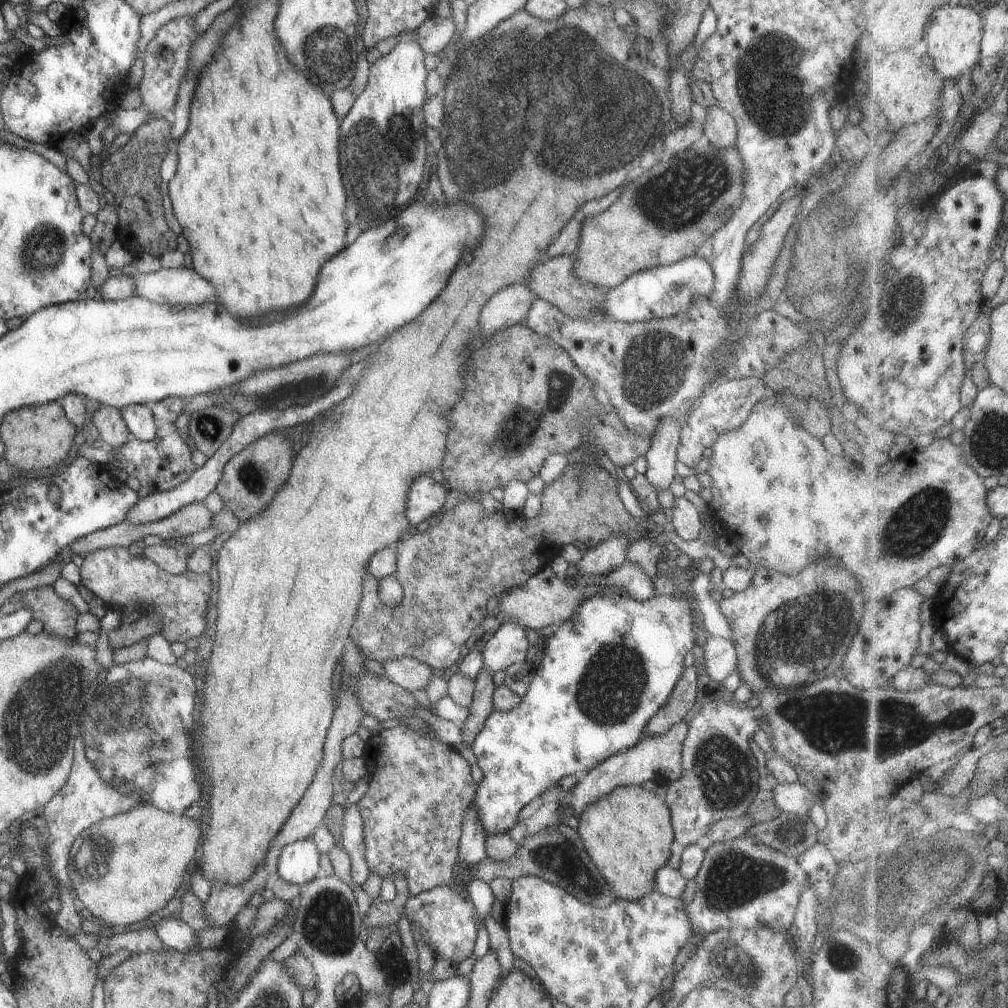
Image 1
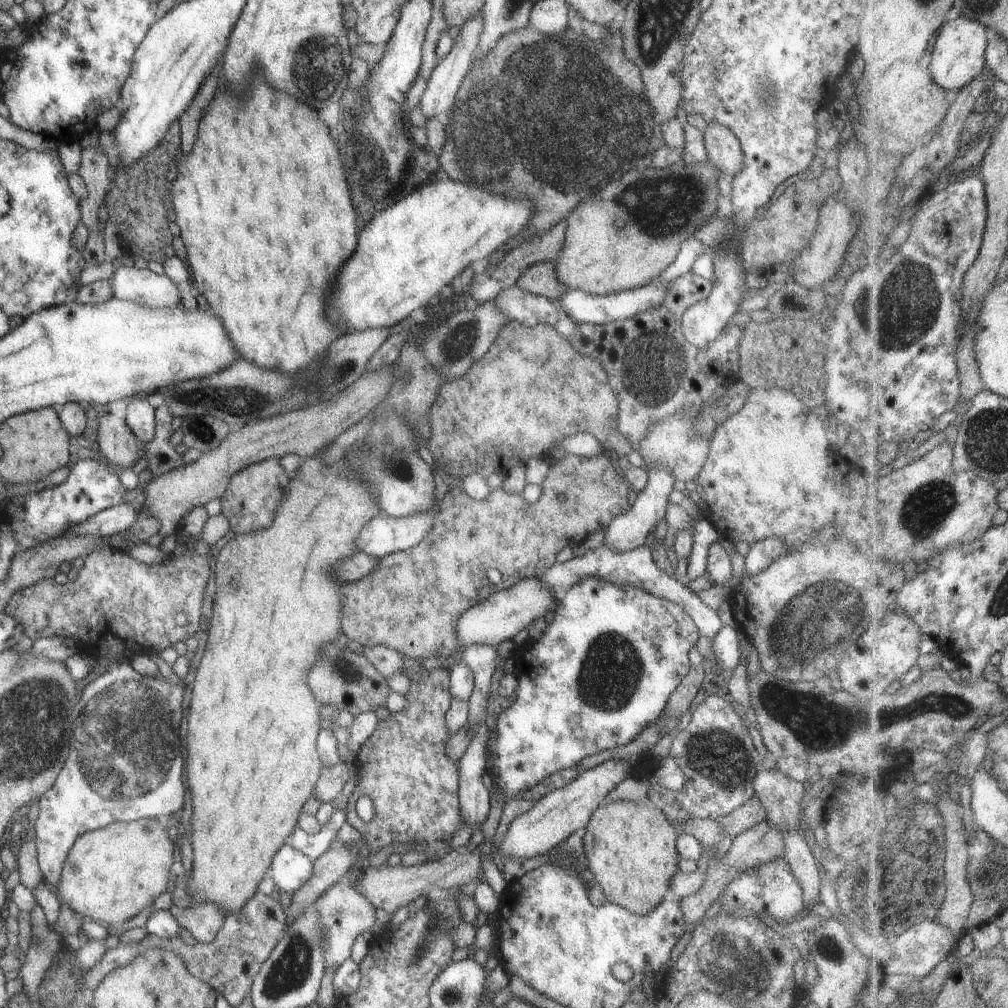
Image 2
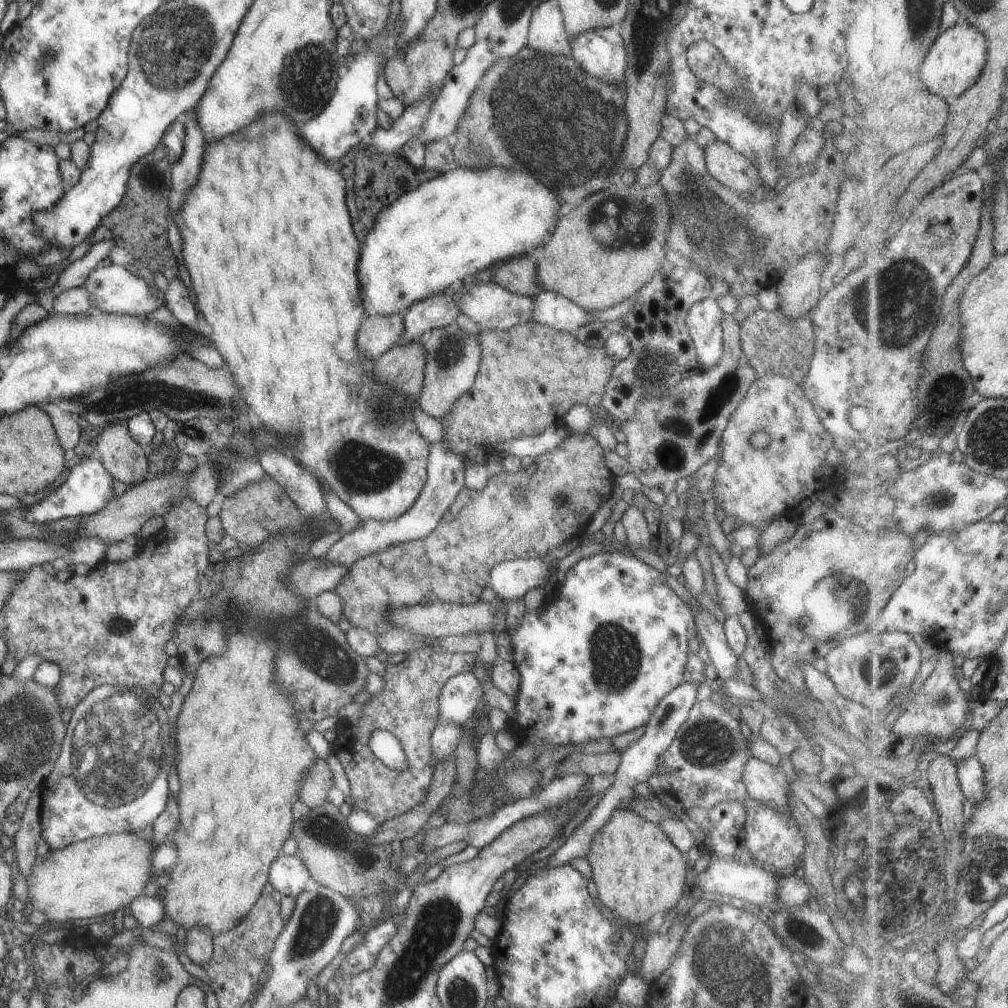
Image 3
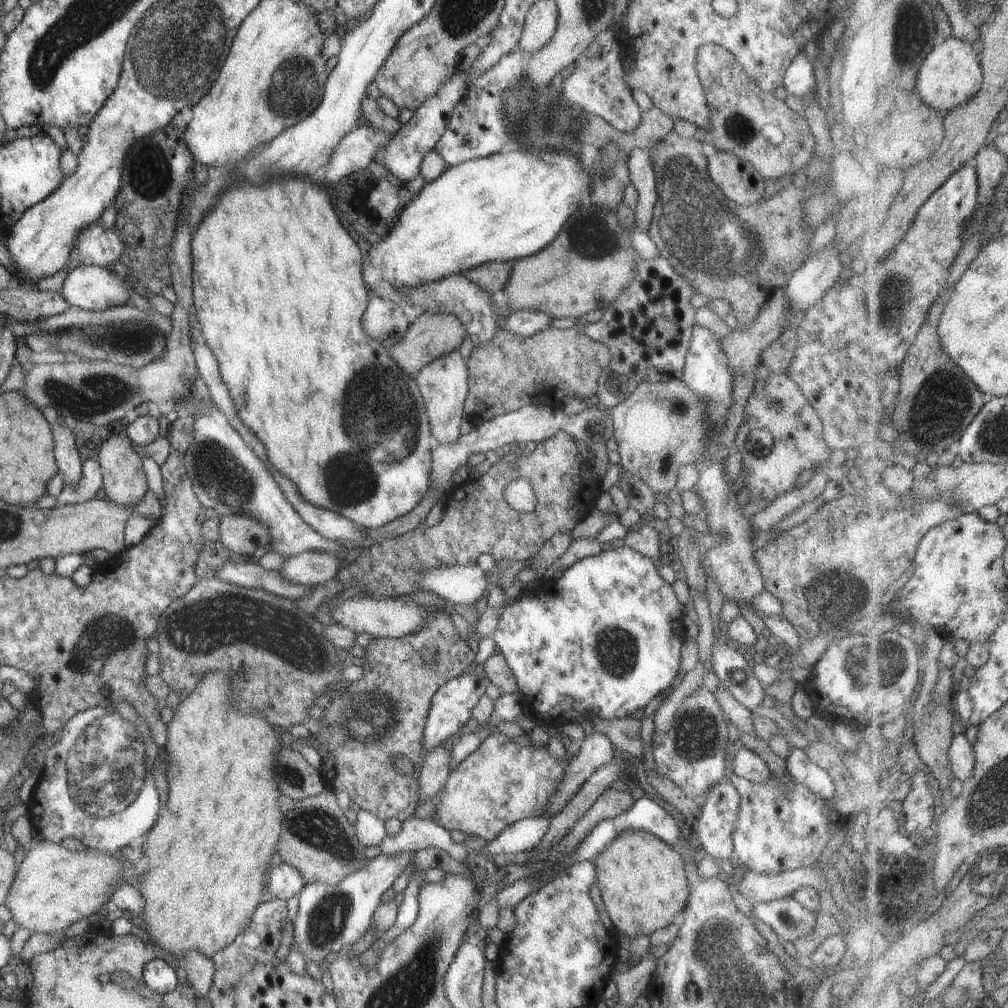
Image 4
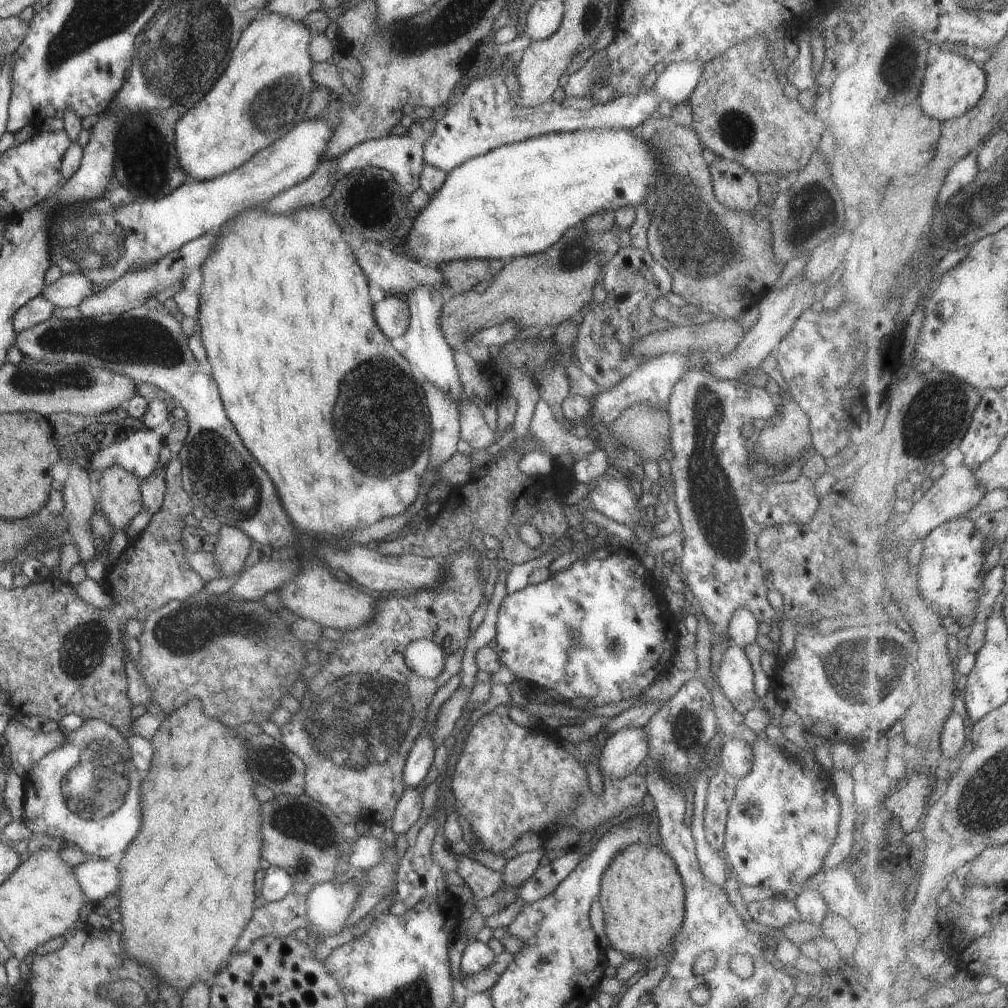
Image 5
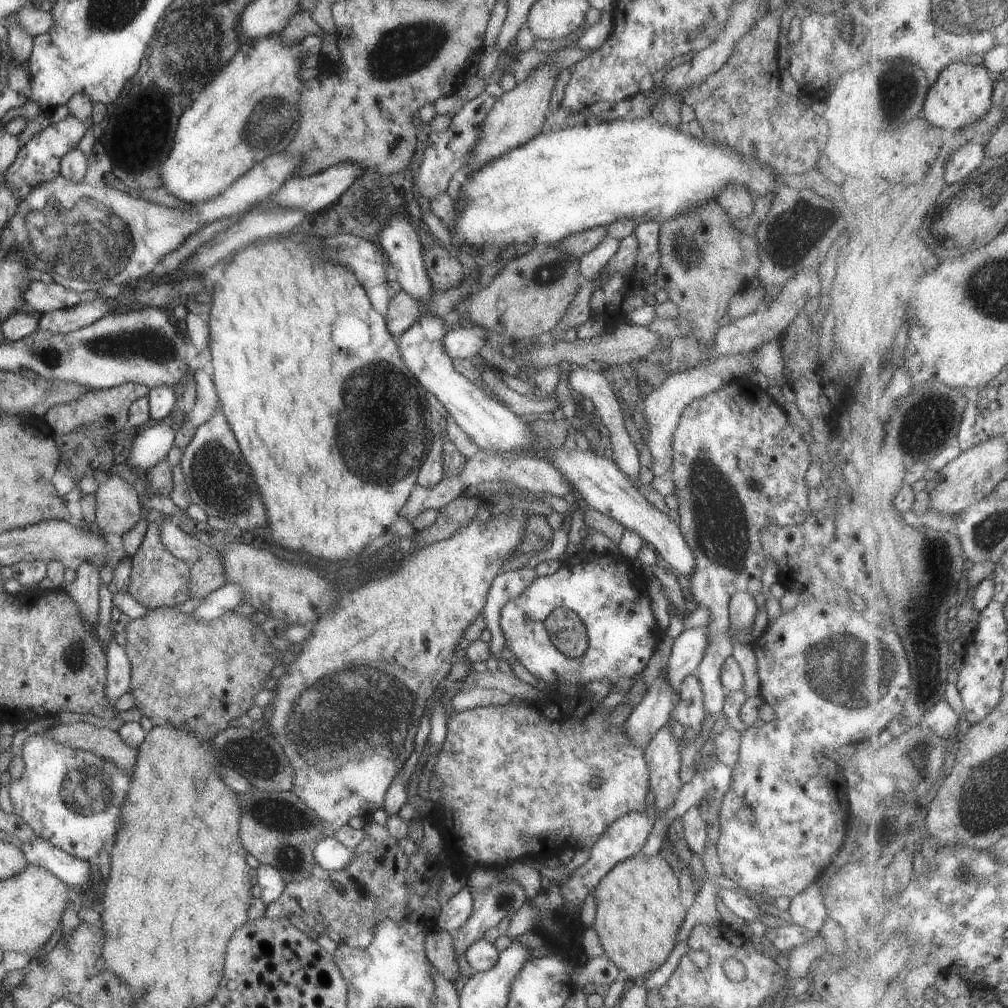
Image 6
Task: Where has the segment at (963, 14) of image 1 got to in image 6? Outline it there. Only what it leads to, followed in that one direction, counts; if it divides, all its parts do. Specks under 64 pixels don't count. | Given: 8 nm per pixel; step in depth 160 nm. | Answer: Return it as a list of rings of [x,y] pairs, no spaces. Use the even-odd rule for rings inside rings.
[[[960,61],[947,65],[932,83],[925,102],[925,114],[932,125],[939,128],[959,129],[981,120],[991,109],[995,90],[996,77],[987,67],[973,64],[964,64]]]

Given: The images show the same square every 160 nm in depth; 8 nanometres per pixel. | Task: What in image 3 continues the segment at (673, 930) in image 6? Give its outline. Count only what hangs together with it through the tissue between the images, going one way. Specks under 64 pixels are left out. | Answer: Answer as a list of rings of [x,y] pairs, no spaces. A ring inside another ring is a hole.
[[[620,806],[612,810],[608,819],[591,835],[585,856],[592,870],[597,898],[627,925],[643,927],[654,914],[670,914],[681,897],[682,888],[688,884],[690,872],[685,872],[684,854],[669,842],[657,823],[643,820],[639,814]]]

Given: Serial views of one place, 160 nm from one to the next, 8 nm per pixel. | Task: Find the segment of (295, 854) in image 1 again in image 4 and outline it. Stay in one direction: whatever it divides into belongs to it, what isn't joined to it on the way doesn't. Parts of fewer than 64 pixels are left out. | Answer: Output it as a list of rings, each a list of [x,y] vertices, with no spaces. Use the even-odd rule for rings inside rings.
[[[289,864],[271,866],[267,871],[269,880],[267,892],[275,899],[282,899],[286,902],[293,902],[296,895],[303,889],[303,880],[299,872]]]

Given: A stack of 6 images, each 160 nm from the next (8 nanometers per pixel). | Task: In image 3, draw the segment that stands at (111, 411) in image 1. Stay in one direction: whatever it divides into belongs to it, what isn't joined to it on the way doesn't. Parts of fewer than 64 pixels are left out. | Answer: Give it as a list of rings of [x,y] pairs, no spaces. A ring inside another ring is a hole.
[[[111,423],[103,427],[97,437],[95,455],[111,478],[127,487],[149,477],[147,454],[133,440],[125,423]]]

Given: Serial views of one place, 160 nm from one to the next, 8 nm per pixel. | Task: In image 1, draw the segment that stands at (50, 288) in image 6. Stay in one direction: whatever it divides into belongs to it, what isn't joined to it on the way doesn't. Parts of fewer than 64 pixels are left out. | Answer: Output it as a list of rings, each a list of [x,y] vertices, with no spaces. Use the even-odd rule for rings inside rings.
[[[188,264],[179,269],[161,268],[156,272],[148,274],[136,272],[131,277],[131,281],[135,283],[135,295],[146,298],[152,303],[167,303],[169,307],[184,307],[201,304],[203,301],[214,299],[215,296],[213,285],[202,276],[199,276],[197,272],[195,272],[195,269]]]

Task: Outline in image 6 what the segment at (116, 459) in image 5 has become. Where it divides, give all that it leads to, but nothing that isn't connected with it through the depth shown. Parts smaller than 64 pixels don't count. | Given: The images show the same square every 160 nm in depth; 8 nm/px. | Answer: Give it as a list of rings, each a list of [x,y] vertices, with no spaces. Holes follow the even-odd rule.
[[[161,422],[150,423],[138,430],[132,441],[125,462],[135,468],[147,472],[155,463],[165,458],[169,449],[174,446],[174,432],[176,428]]]

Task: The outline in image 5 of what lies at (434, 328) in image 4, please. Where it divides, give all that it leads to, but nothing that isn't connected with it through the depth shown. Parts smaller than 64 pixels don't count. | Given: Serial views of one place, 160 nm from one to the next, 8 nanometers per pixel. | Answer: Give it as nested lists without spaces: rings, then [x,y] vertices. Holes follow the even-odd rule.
[[[577,221],[573,226],[566,228],[559,240],[543,252],[524,257],[515,257],[509,260],[491,279],[491,282],[488,283],[488,287],[482,294],[469,290],[452,295],[450,300],[442,304],[438,316],[445,342],[457,349],[463,346],[473,332],[501,324],[505,321],[514,322],[519,330],[528,326],[538,326],[541,329],[548,324],[561,323],[590,305],[592,303],[591,291],[593,286],[599,280],[602,280],[604,266],[602,267],[598,261],[597,246],[594,238],[586,233],[582,224],[583,221]]]

